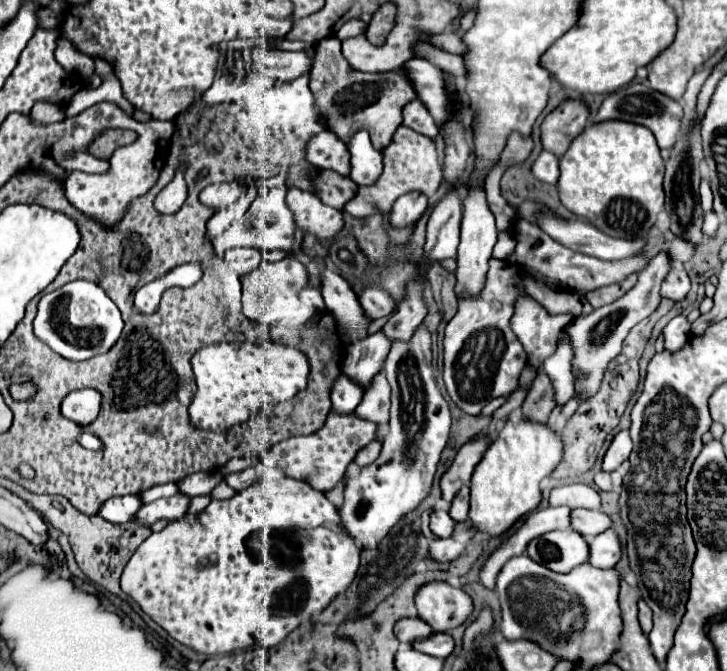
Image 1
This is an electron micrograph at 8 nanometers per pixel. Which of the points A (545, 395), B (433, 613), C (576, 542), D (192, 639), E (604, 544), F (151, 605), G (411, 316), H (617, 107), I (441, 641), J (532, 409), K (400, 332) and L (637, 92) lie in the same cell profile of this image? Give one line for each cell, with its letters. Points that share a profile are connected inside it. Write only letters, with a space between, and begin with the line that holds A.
A J
B
C
D F
E
G K
H L
I

